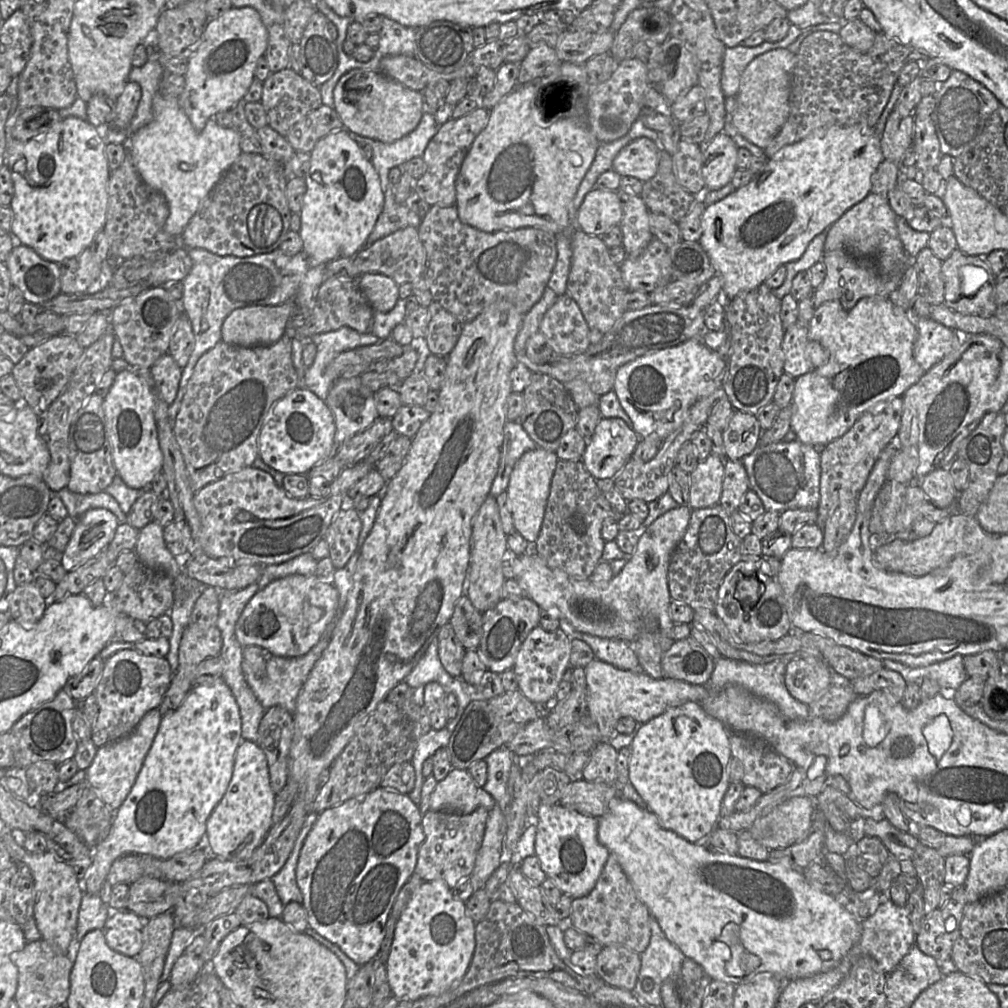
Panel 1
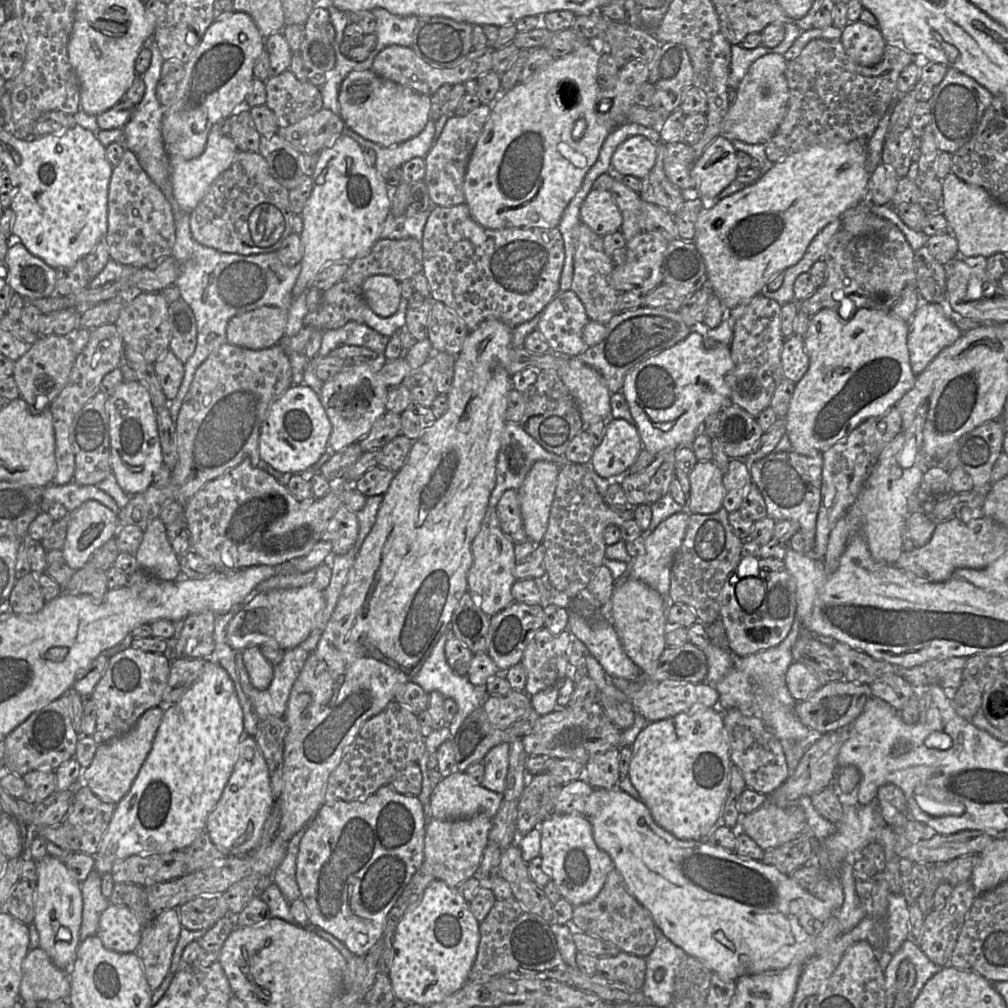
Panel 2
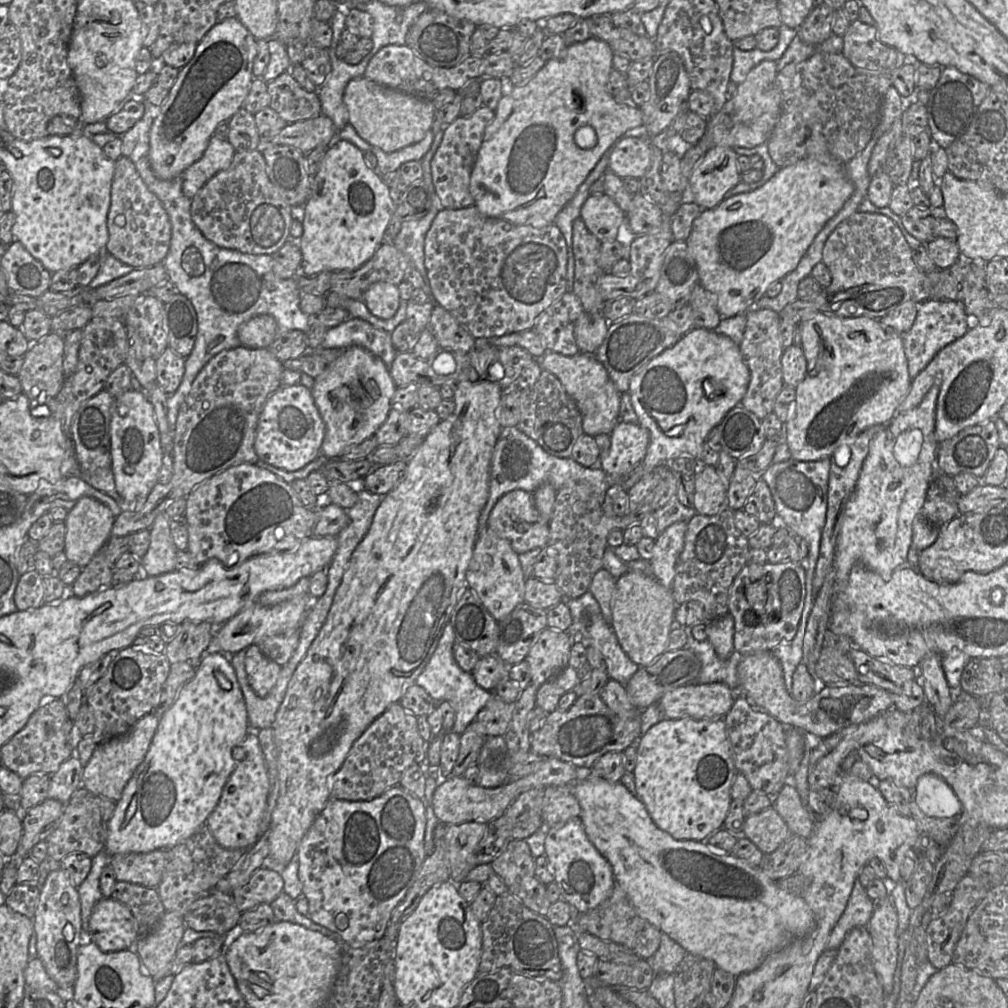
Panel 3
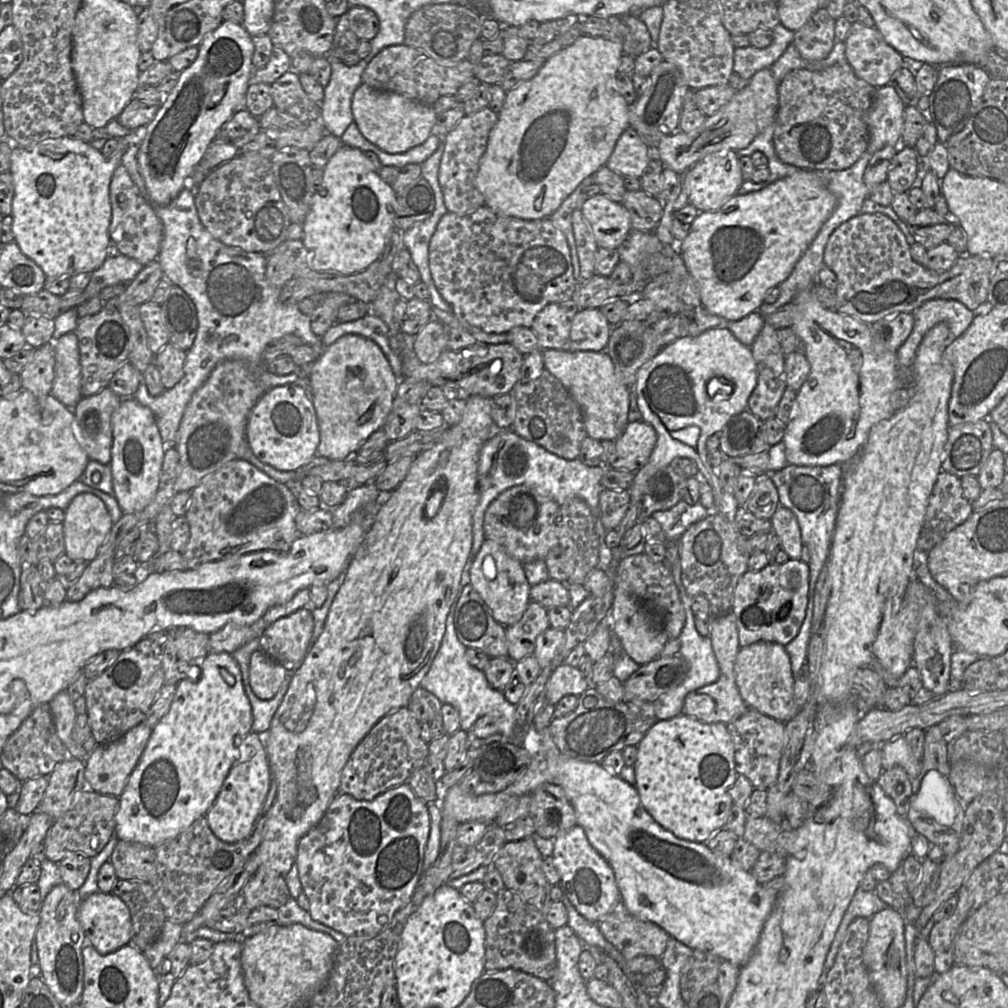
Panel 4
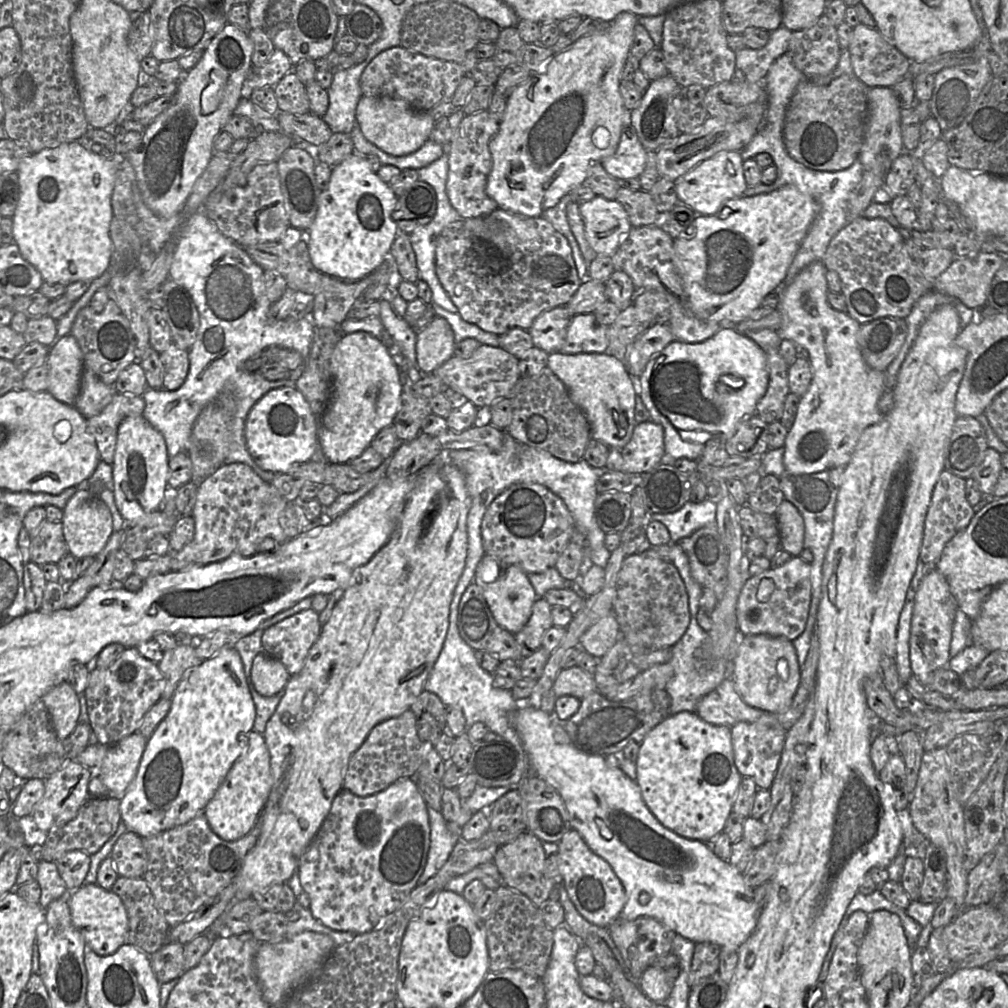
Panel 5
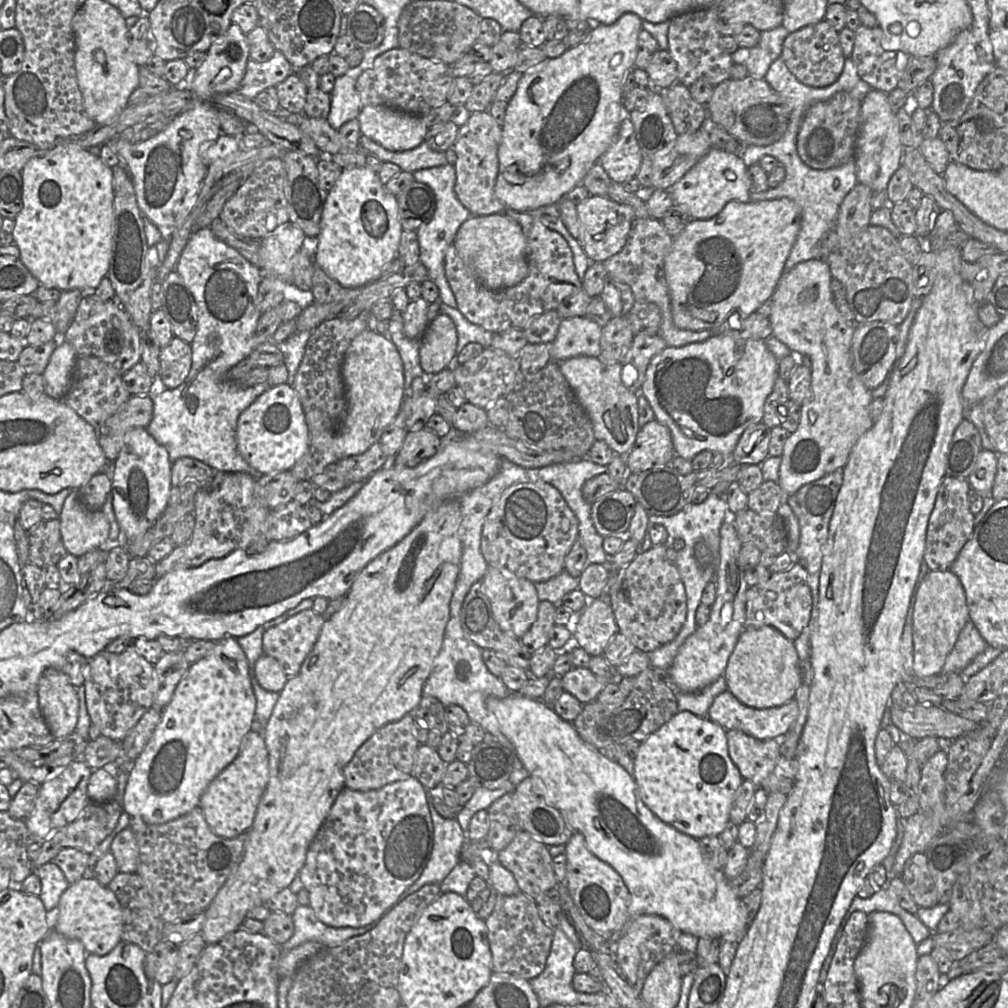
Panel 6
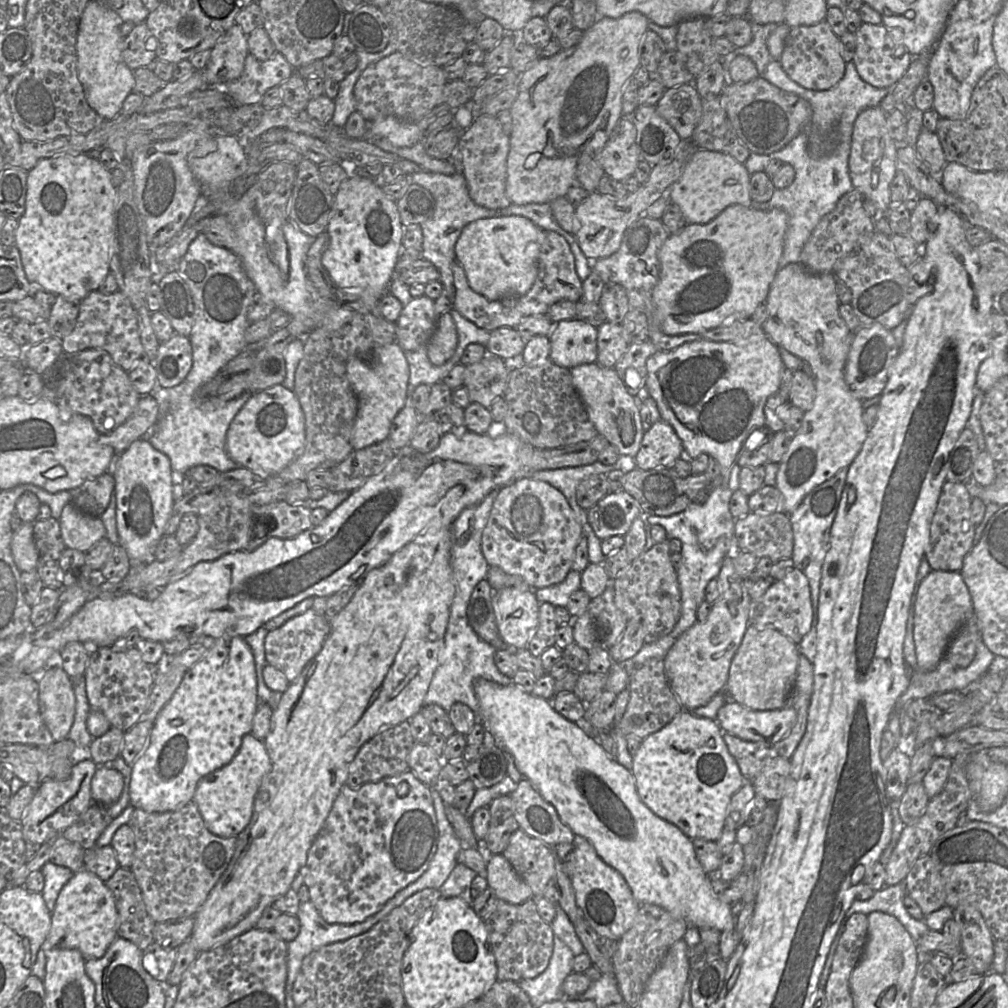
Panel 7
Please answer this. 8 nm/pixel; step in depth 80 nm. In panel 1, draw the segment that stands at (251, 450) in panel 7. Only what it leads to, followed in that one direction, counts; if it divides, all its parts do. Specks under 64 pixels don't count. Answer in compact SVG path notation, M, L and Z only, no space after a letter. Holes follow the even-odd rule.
M298 387L279 399L268 414L258 438L259 457L284 474L307 475L318 463L335 455L336 426L326 403L307 388Z

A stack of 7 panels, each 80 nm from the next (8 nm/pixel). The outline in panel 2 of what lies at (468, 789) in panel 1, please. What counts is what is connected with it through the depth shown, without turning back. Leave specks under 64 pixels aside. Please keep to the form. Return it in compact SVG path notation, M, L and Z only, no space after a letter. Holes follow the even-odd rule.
M453 772L434 787L430 799L433 819L453 821L478 813L493 818L502 803L503 794L475 784L466 772Z

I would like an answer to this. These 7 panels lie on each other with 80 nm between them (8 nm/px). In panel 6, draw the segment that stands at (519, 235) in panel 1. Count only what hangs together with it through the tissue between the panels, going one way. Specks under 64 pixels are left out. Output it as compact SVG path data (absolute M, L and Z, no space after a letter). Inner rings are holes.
M505 210L504 213L521 226L527 240L528 274L519 284L503 290L490 290L473 276L453 244L447 248L444 257L445 277L455 296L457 309L468 321L492 333L510 329L524 330L534 318L556 310L563 300L582 289L582 281L575 270L573 253L558 232L547 228L528 212Z

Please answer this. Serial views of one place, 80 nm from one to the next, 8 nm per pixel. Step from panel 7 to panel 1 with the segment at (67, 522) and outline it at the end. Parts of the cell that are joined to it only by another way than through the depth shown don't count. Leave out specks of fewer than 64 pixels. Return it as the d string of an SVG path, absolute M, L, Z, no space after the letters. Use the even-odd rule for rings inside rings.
M107 509L88 510L77 519L77 525L63 552L60 563L64 569L69 572L105 550L119 524L117 517Z

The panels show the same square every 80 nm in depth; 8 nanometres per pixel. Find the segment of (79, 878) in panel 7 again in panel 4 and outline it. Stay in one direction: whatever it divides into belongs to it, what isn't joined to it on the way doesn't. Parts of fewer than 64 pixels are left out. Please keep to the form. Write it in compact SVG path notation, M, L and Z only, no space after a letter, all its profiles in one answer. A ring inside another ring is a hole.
M98 891L81 900L77 918L85 936L101 955L115 952L131 942L130 910L113 893Z

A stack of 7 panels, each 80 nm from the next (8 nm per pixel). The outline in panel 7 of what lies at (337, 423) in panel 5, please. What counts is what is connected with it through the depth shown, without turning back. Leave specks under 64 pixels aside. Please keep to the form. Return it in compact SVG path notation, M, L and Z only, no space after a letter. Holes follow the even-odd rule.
M395 342L375 349L371 361L359 357L350 359L346 372L358 399L358 412L350 438L356 451L388 438L393 419L405 405L410 370L403 349Z

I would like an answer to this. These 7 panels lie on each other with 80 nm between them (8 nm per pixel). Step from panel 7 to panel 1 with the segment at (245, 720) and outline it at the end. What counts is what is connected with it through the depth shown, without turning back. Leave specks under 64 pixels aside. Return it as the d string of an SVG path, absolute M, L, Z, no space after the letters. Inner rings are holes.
M223 678L192 688L181 705L163 715L153 744L127 798L115 812L110 833L92 849L92 863L82 880L82 894L99 894L112 864L129 854L168 859L204 842L207 820L223 798L231 780L241 737L241 715L237 701Z

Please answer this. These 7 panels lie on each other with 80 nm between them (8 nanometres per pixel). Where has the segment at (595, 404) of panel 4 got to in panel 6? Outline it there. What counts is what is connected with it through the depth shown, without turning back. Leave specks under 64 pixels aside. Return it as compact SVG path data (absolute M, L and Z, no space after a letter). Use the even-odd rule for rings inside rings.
M590 356L556 362L559 362L560 371L587 413L595 439L605 442L615 454L627 454L635 443L640 427L637 395L623 385L621 363L607 365L598 357Z

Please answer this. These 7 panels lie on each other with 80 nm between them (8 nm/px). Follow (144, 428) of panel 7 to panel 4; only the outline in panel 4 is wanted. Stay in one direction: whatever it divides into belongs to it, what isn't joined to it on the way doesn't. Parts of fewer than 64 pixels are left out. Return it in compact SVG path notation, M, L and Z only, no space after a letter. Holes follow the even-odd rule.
M105 388L92 396L82 397L73 409L90 460L110 464L113 445L111 416L121 400L111 389Z

